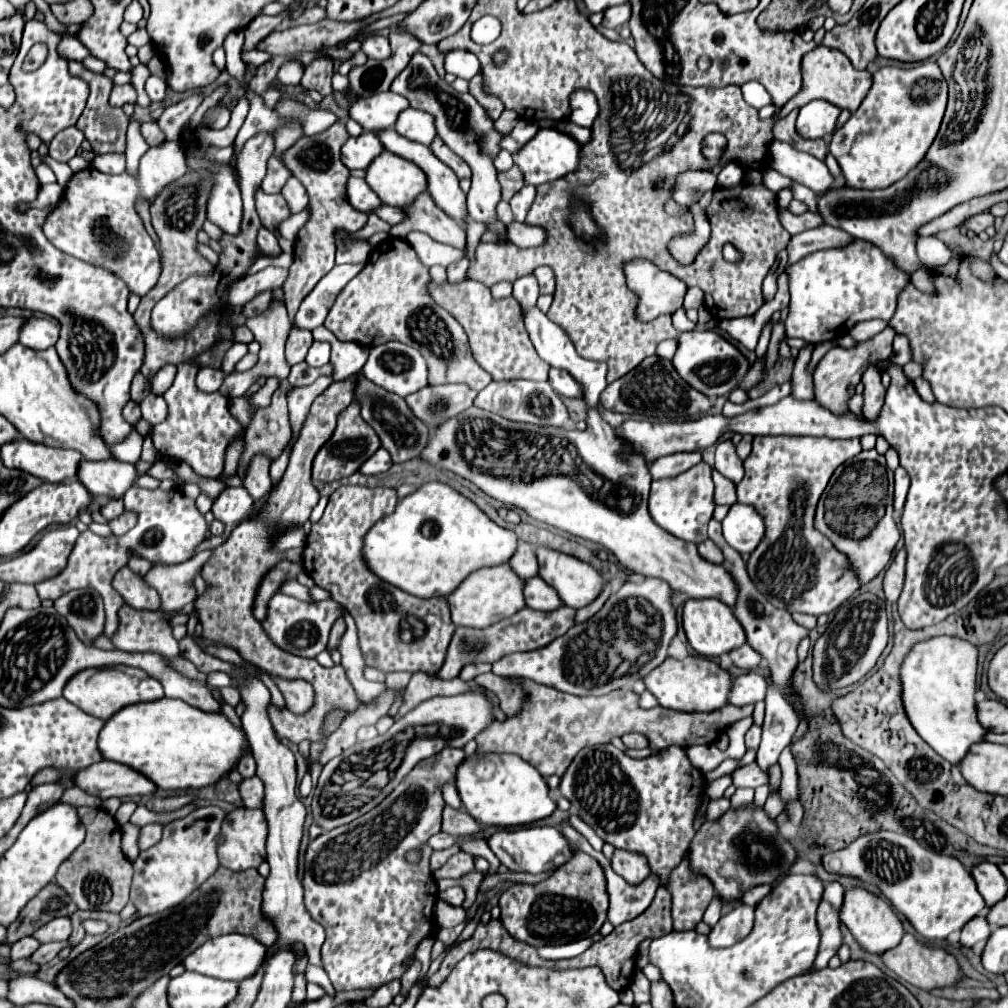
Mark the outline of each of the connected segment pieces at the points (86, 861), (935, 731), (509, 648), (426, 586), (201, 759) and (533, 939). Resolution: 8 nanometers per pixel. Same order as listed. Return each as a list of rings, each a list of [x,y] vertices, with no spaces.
[[[79,808],[79,816],[81,816],[81,824],[87,828],[87,838],[85,842],[59,866],[55,882],[71,896],[71,900],[77,904],[79,910],[105,910],[105,912],[121,912],[125,908],[125,904],[129,902],[129,882],[131,882],[131,874],[133,868],[131,864],[125,860],[125,856],[121,854],[121,830],[117,830],[115,826],[115,818],[111,814],[107,814],[101,808]]]
[[[937,636],[909,650],[903,668],[903,702],[921,738],[945,760],[959,766],[969,748],[985,740],[987,730],[977,718],[977,648],[961,638]]]
[[[561,606],[561,610],[555,610],[553,614],[545,614],[545,612],[537,612],[531,608],[523,608],[517,614],[487,626],[487,628],[457,628],[453,634],[453,640],[449,644],[449,652],[445,658],[443,668],[439,670],[441,678],[455,678],[459,676],[459,670],[469,664],[469,662],[497,662],[499,658],[503,658],[505,654],[511,652],[527,652],[527,650],[537,650],[547,646],[551,640],[559,638],[561,634],[565,634],[571,626],[573,626],[573,614],[575,610],[569,606]]]
[[[441,482],[423,484],[403,498],[393,514],[369,530],[363,542],[371,572],[419,598],[453,594],[473,570],[505,564],[515,550],[517,534],[513,530],[501,528],[477,504]]]
[[[161,698],[125,706],[109,718],[99,734],[99,750],[103,758],[135,768],[163,790],[199,790],[217,784],[237,768],[239,760],[249,754],[249,742],[245,730],[221,712],[205,712],[183,700]]]
[[[577,852],[577,858],[573,858],[569,866],[561,866],[561,870],[555,870],[547,880],[539,884],[515,884],[499,898],[501,922],[509,934],[537,948],[593,936],[607,920],[607,904],[609,896],[603,870],[595,858],[583,852]]]

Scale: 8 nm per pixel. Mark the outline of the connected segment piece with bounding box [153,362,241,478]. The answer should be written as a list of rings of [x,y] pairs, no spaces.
[[[191,362],[177,368],[177,376],[173,386],[163,394],[169,406],[169,416],[165,422],[153,426],[153,444],[161,456],[185,460],[193,466],[193,470],[201,476],[217,478],[223,472],[223,456],[225,448],[235,434],[241,432],[237,420],[229,414],[229,400],[219,394],[211,392],[205,394],[195,386],[195,368]]]

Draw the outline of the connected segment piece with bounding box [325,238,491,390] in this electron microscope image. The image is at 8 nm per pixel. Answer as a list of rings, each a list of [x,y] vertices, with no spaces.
[[[389,238],[371,252],[365,268],[337,296],[327,314],[325,328],[339,340],[351,340],[369,348],[389,340],[405,342],[425,356],[431,386],[463,382],[473,390],[483,390],[491,382],[491,376],[473,360],[461,324],[429,296],[429,284],[429,268],[419,262],[409,242]]]

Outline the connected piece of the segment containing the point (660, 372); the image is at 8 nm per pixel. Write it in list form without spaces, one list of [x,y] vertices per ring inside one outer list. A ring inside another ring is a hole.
[[[649,356],[641,362],[641,366],[637,366],[635,370],[631,370],[629,374],[625,374],[623,378],[619,378],[617,382],[609,384],[603,394],[601,394],[601,404],[607,410],[613,412],[621,412],[621,414],[643,414],[649,420],[657,420],[657,422],[687,422],[687,420],[697,420],[703,412],[707,412],[711,408],[711,400],[693,390],[673,368],[671,360],[663,360],[659,356]]]

